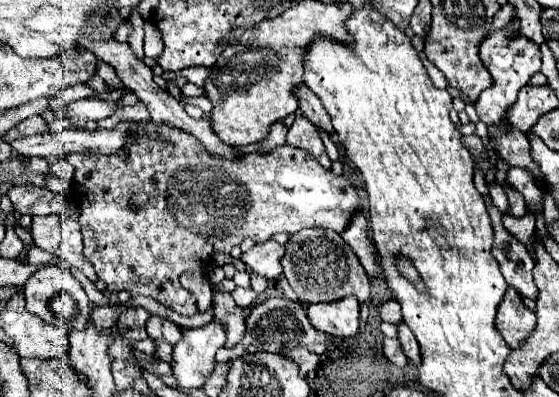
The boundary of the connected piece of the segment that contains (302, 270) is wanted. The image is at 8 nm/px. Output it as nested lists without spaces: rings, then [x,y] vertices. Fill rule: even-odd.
[[[307,228],[297,234],[291,234],[285,244],[285,256],[281,258],[281,266],[283,276],[291,284],[293,292],[305,304],[335,302],[345,296],[355,296],[359,302],[365,302],[369,298],[371,282],[363,266],[357,262],[353,250],[349,250],[343,238],[333,230]]]

